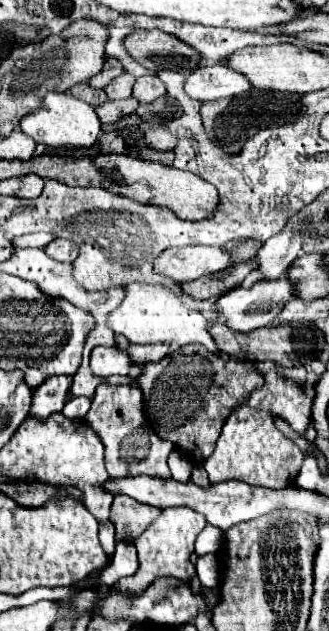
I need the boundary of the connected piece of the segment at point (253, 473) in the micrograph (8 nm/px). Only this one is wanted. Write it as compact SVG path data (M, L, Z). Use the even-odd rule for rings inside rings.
M272 368L270 372L266 372L264 386L254 390L248 402L236 408L228 416L212 456L204 462L204 470L208 472L210 482L218 484L226 480L242 480L254 486L268 486L268 488L286 488L294 484L296 474L300 472L304 454L292 440L288 440L274 426L272 416L274 414L282 416L284 420L290 422L290 426L296 432L304 434L310 420L310 408L312 408L312 400L308 398L306 390L284 380L278 374L278 368Z

